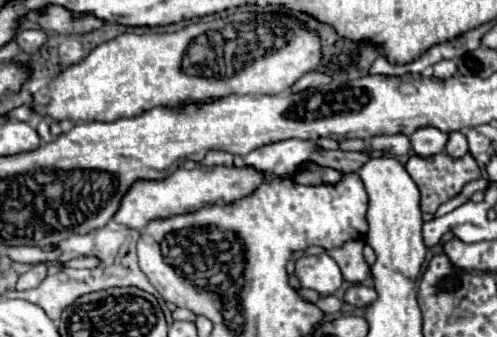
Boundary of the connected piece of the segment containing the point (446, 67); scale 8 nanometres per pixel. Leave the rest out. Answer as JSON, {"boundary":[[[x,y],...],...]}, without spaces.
{"boundary":[[[441,61],[441,63],[435,63],[433,69],[435,69],[433,77],[437,77],[437,79],[449,79],[449,77],[453,77],[453,75],[457,73],[457,65],[455,65],[453,61]]]}

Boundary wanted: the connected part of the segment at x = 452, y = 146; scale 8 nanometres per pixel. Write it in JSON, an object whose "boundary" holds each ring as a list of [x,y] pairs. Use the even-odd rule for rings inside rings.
{"boundary":[[[459,131],[449,133],[449,141],[447,141],[447,147],[445,147],[445,153],[453,155],[453,159],[461,159],[467,151],[469,151],[469,147],[467,147],[465,135],[459,133]]]}

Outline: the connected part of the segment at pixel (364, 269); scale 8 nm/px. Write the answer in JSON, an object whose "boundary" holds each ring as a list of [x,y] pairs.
{"boundary":[[[357,239],[357,241],[347,241],[345,245],[327,251],[339,265],[343,279],[349,283],[361,283],[369,275],[369,265],[363,259],[363,245],[365,243]]]}

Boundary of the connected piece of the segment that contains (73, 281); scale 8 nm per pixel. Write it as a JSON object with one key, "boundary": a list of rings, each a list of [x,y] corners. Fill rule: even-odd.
{"boundary":[[[101,227],[95,231],[95,249],[93,249],[93,255],[103,261],[101,267],[97,267],[97,269],[63,267],[59,273],[45,277],[45,281],[35,289],[29,289],[29,291],[7,289],[3,295],[11,297],[11,299],[31,301],[31,303],[39,305],[53,321],[57,321],[61,317],[61,311],[85,293],[93,293],[93,291],[101,291],[101,289],[109,289],[109,287],[139,287],[139,289],[147,291],[147,287],[151,287],[151,283],[137,265],[137,251],[135,251],[137,239],[139,239],[139,233],[133,229],[111,231],[109,227]]]}

